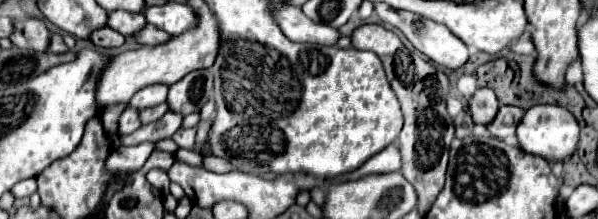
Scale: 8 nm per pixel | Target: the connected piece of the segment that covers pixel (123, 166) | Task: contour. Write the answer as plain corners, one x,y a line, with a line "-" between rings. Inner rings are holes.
141,143
137,147
119,147
109,155
107,167
111,171
137,171
143,167
147,157
155,151
155,143

